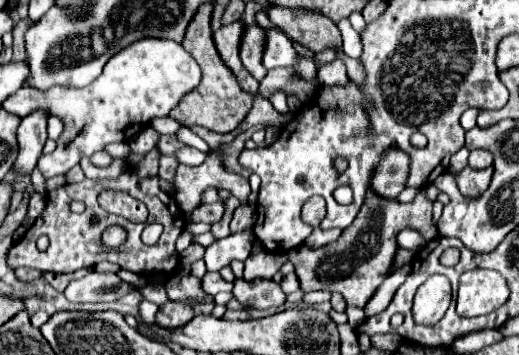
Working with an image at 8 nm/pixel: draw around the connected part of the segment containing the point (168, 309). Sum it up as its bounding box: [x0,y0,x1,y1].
[156,302,194,330]

